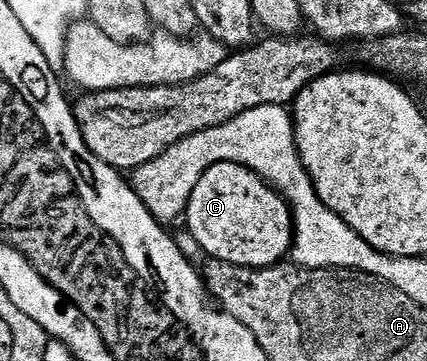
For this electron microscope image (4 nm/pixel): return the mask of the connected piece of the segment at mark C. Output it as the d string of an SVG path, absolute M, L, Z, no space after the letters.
M218 162L202 174L198 186L194 186L194 194L188 199L187 220L186 230L198 242L201 253L213 260L233 264L235 268L270 268L281 263L292 250L291 208L276 189L241 164Z

